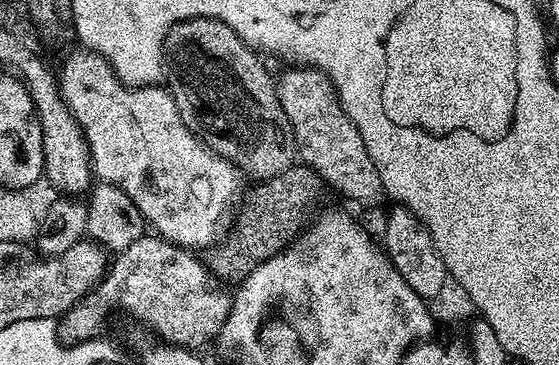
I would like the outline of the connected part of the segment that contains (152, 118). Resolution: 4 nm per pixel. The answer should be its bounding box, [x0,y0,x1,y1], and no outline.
[59,50,235,250]

